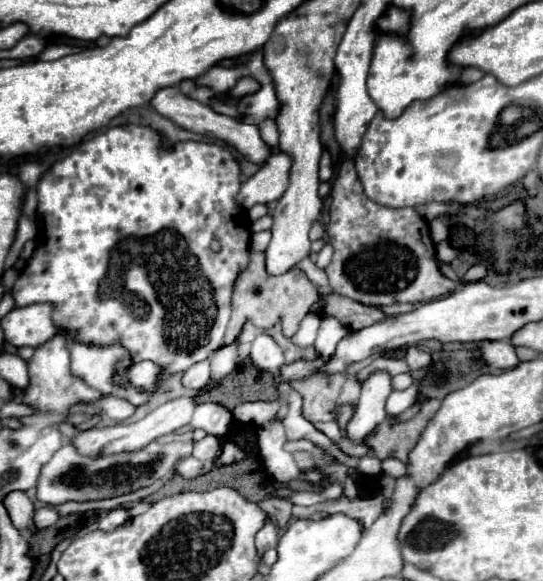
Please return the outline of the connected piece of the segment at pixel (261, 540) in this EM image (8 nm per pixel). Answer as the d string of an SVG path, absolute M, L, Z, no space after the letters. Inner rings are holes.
M267 517L263 527L255 535L255 547L257 547L257 563L261 563L261 553L269 547L275 547L279 541L279 527Z

